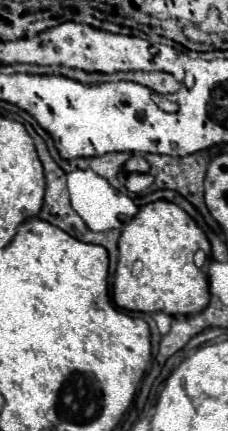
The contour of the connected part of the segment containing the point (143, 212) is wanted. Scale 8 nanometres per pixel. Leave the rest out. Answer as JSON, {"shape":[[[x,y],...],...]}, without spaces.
{"shape":[[[164,199],[140,207],[136,217],[132,217],[132,221],[122,229],[122,235],[118,239],[118,265],[112,285],[113,303],[122,309],[142,313],[154,311],[164,311],[168,315],[200,313],[208,305],[211,295],[208,291],[208,277],[194,265],[194,253],[198,249],[210,251],[210,243],[204,231],[198,227],[198,223],[182,207]]]}

